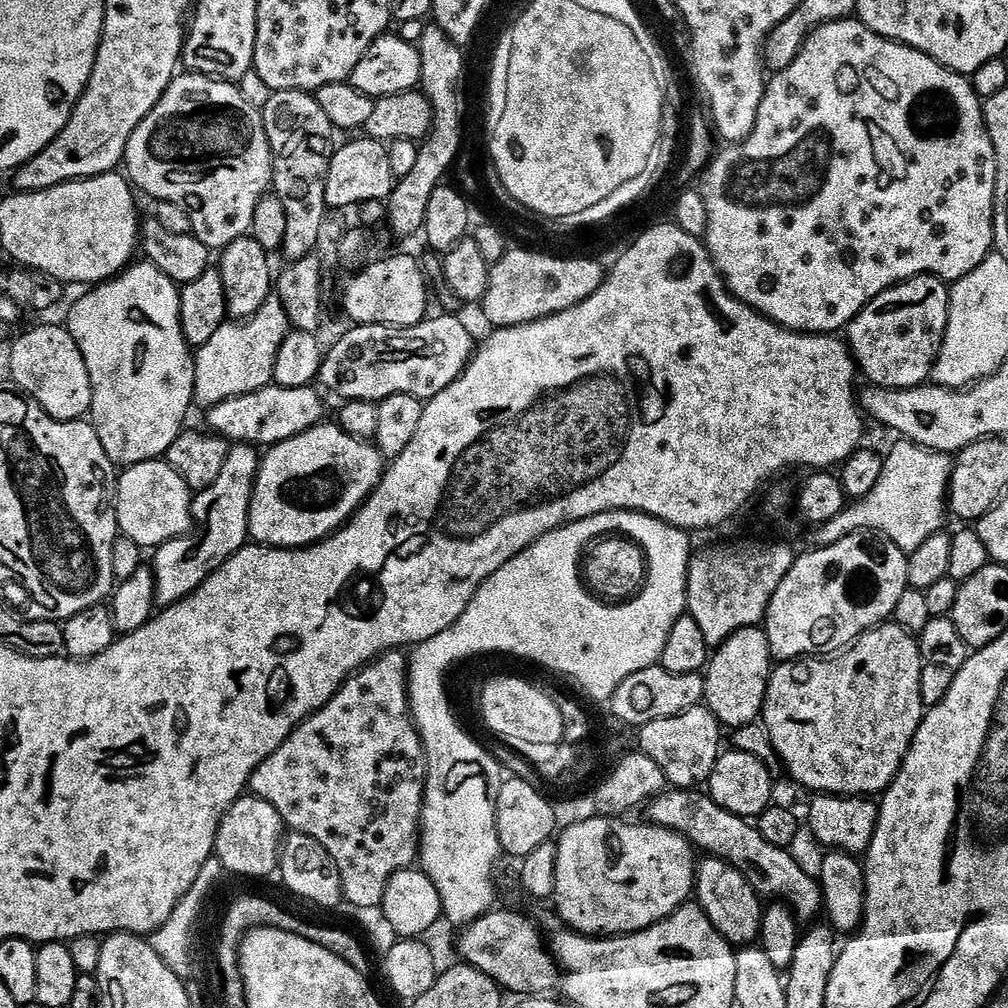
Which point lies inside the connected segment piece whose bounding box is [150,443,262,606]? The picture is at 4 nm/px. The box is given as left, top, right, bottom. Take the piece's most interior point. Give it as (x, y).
(182, 565)

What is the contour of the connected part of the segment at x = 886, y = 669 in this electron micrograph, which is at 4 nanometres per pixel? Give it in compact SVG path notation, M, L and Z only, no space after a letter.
M895 622L878 624L874 628L862 633L857 640L843 654L835 658L801 658L798 660L785 660L777 663L772 670L772 676L768 680L768 689L764 699L762 723L770 734L770 742L774 746L776 755L780 757L783 767L788 767L788 772L804 788L809 788L809 793L823 794L825 796L863 796L876 798L887 792L888 787L894 782L894 778L900 773L908 748L912 739L916 736L921 722L924 721L926 711L922 702L922 670L924 660L920 656L920 642L913 633L902 630Z

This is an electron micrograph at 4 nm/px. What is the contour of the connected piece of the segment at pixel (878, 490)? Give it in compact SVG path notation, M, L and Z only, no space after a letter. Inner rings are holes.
M901 439L896 443L900 444L894 445L884 456L878 486L874 486L870 494L849 503L838 518L830 518L830 522L819 525L818 532L828 536L824 538L841 540L852 532L874 532L890 538L890 542L894 542L903 552L911 554L945 527L944 512L946 516L953 457L943 452L931 452L910 440Z

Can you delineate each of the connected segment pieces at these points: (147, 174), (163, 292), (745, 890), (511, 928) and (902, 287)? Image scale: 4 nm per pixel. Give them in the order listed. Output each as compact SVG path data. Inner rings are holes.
M188 72L170 82L158 106L154 106L154 110L142 118L138 130L130 134L123 167L128 168L127 179L141 193L144 191L156 200L181 208L192 223L190 232L208 249L223 250L235 239L251 233L254 210L258 210L258 202L269 195L272 188L274 144L268 140L271 140L270 134L264 129L261 109L245 98L241 88L227 80L217 80L215 76Z
M151 262L133 263L124 269L119 276L112 280L105 280L104 283L95 285L72 309L68 312L66 327L82 358L86 362L86 370L90 374L90 386L92 387L92 406L90 409L90 423L93 430L98 434L102 442L102 450L111 458L112 463L117 466L127 466L130 464L141 464L147 460L159 460L174 446L174 442L179 438L180 433L185 431L188 420L188 411L194 408L196 399L196 358L194 350L188 345L184 337L184 327L180 321L180 288L172 281L156 264Z
M704 858L696 870L695 899L720 935L733 946L748 946L760 935L762 900L737 868L724 860Z
M491 910L459 934L458 952L465 963L482 970L508 993L524 998L544 996L559 985L560 968L533 922L510 910Z
M915 276L874 297L846 329L846 343L859 375L878 388L927 385L946 334L949 299L949 285L936 276Z

